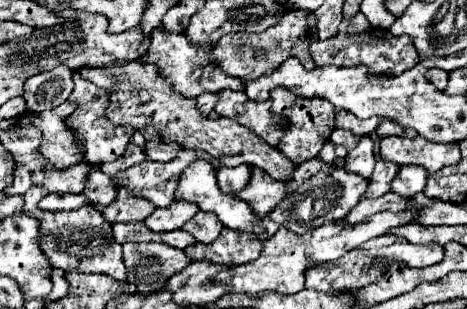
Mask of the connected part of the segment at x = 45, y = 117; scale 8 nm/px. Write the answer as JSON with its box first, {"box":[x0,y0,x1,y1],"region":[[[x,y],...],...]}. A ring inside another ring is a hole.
{"box":[30,101,82,171],"region":[[[66,101],[64,105],[58,105],[54,109],[30,113],[32,125],[42,131],[42,143],[38,147],[38,153],[60,171],[82,161],[82,149],[78,149],[78,141],[74,141],[74,135],[64,125],[64,119],[72,111],[74,105]]]}

